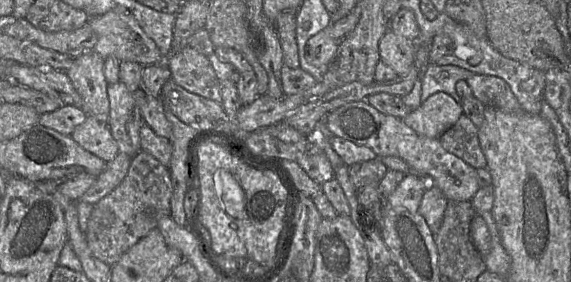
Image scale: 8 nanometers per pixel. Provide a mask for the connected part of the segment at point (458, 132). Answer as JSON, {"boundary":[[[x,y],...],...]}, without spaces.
{"boundary":[[[462,114],[438,140],[446,151],[474,169],[486,168],[487,161],[479,143],[478,129],[466,115]]]}

